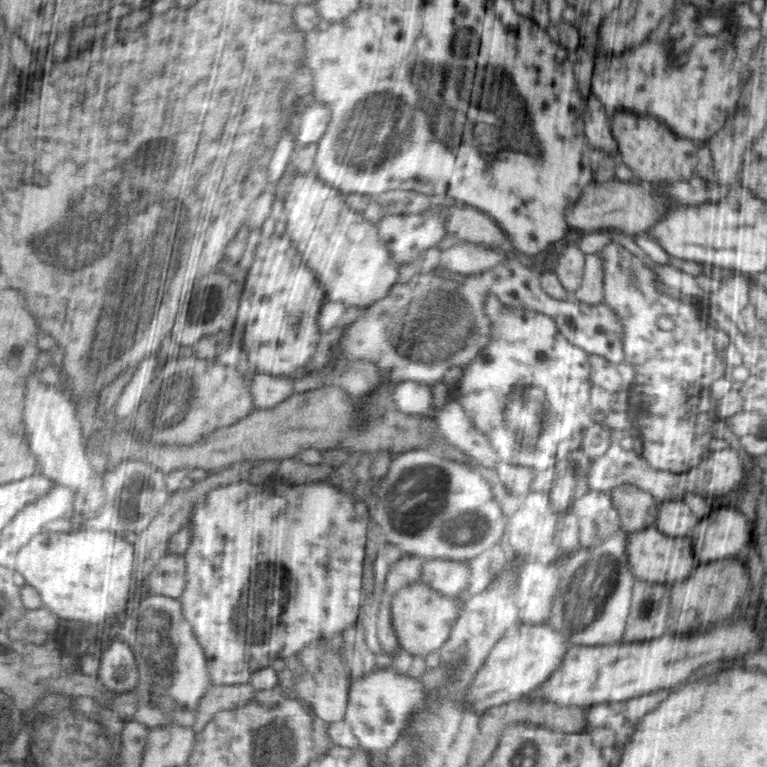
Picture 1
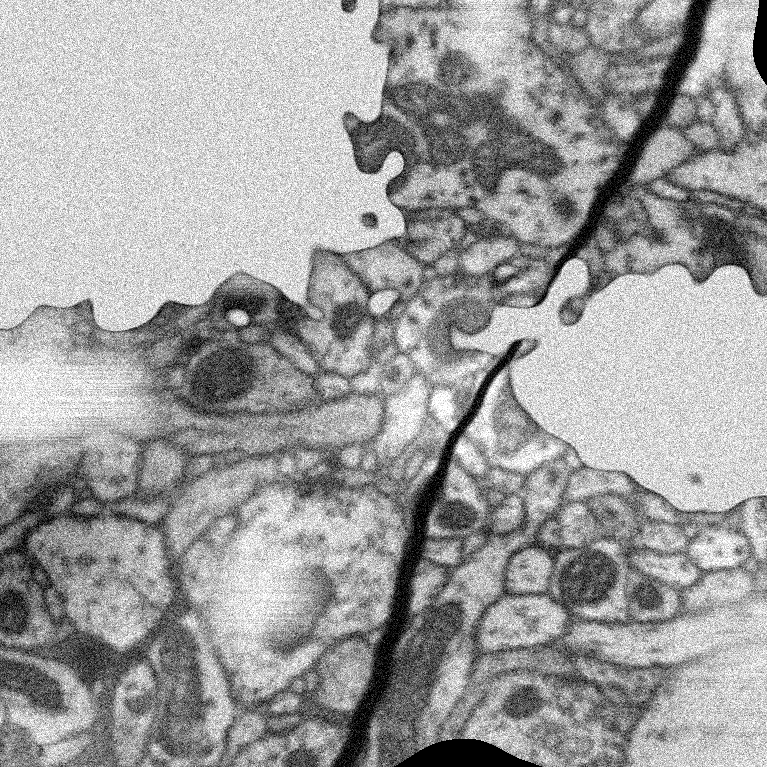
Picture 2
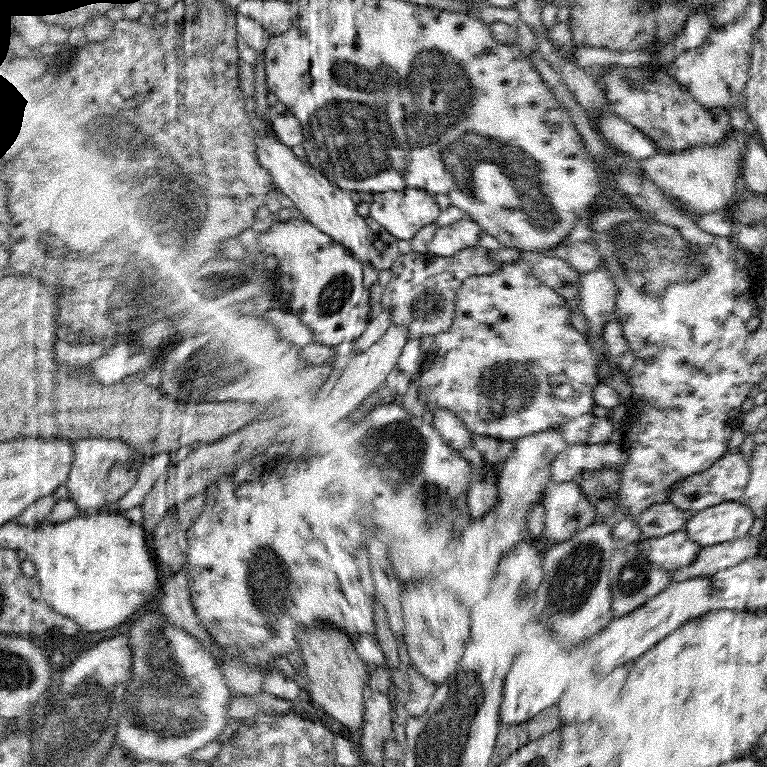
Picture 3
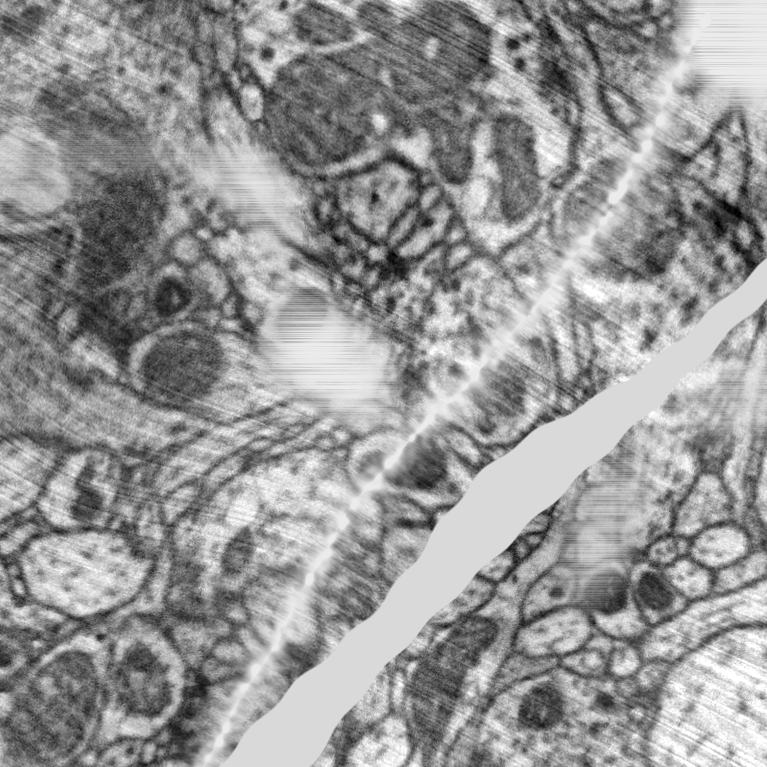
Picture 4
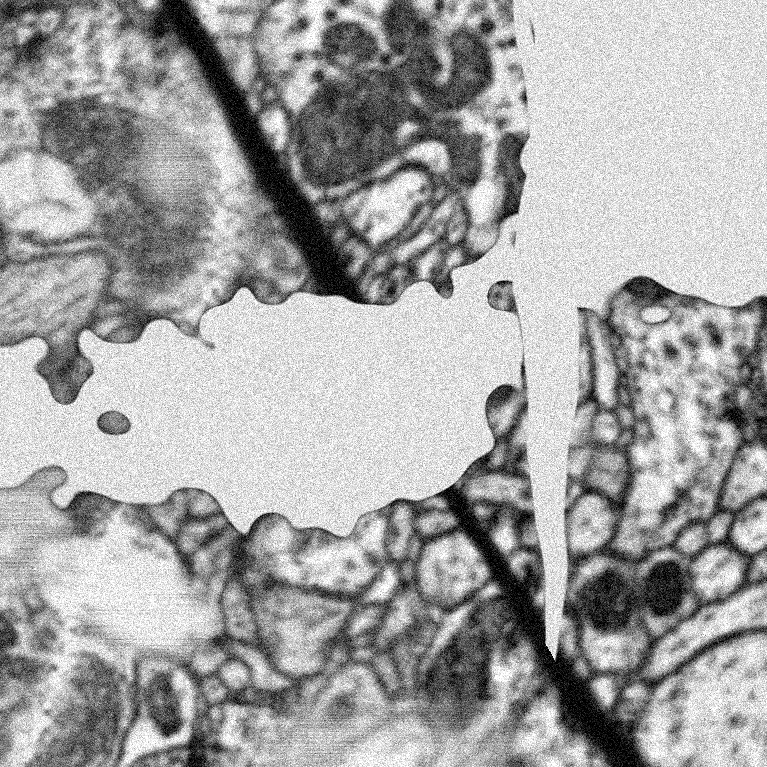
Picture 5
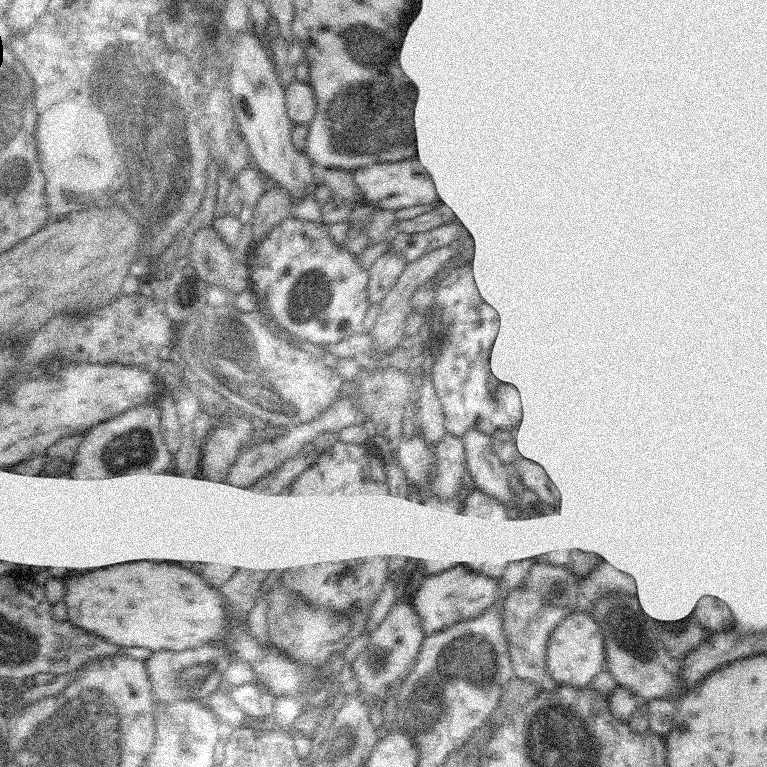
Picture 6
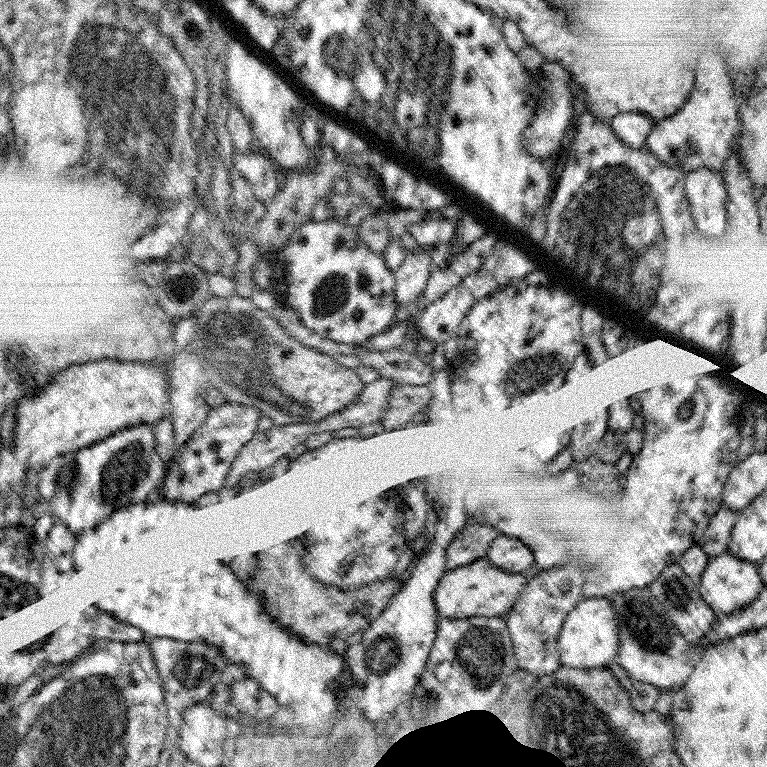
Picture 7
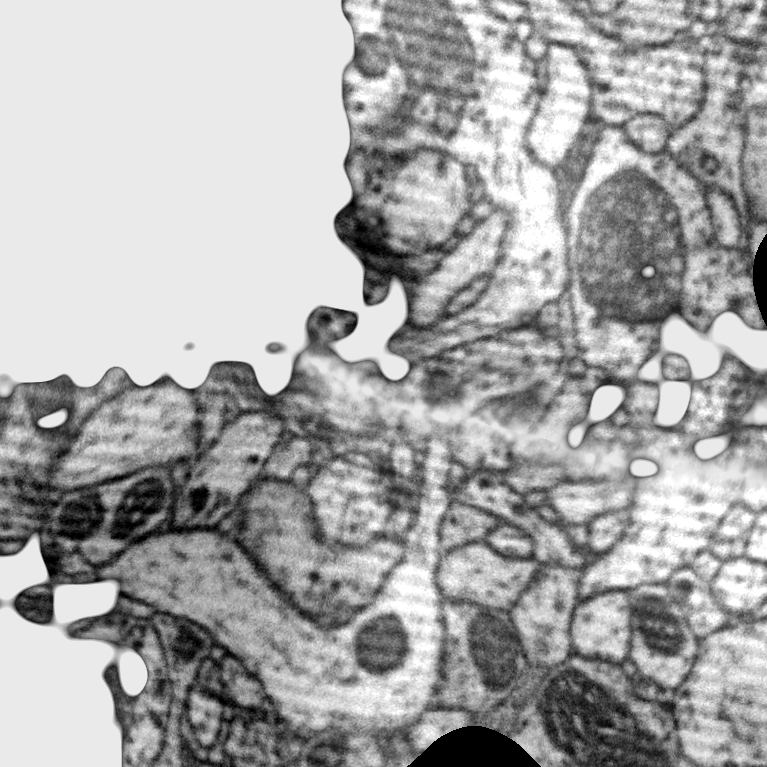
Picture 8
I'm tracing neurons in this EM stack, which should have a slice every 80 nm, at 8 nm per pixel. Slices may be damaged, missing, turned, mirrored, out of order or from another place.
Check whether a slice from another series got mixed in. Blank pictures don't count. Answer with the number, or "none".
none

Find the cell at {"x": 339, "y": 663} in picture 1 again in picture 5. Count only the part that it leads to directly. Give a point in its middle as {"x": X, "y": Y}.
{"x": 298, "y": 623}

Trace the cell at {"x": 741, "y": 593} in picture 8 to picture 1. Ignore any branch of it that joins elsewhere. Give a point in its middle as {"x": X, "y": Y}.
{"x": 651, "y": 557}

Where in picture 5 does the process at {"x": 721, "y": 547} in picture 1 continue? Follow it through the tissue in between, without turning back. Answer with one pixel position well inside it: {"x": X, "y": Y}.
{"x": 759, "y": 525}

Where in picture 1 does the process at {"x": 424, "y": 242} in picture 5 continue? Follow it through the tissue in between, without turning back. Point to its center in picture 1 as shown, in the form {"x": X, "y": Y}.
{"x": 467, "y": 259}

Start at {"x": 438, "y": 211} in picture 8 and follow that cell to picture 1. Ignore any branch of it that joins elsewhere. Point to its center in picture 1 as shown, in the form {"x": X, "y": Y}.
{"x": 409, "y": 236}

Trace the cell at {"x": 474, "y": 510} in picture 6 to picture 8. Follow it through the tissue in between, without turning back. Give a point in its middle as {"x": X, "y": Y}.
{"x": 509, "y": 541}

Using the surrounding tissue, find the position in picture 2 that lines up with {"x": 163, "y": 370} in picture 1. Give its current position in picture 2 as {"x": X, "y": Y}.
{"x": 203, "y": 352}

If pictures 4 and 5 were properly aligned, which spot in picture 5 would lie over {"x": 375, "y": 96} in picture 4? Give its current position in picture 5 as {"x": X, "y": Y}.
{"x": 398, "y": 119}

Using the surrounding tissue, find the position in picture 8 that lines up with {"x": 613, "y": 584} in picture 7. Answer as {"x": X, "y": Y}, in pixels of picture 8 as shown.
{"x": 619, "y": 578}

